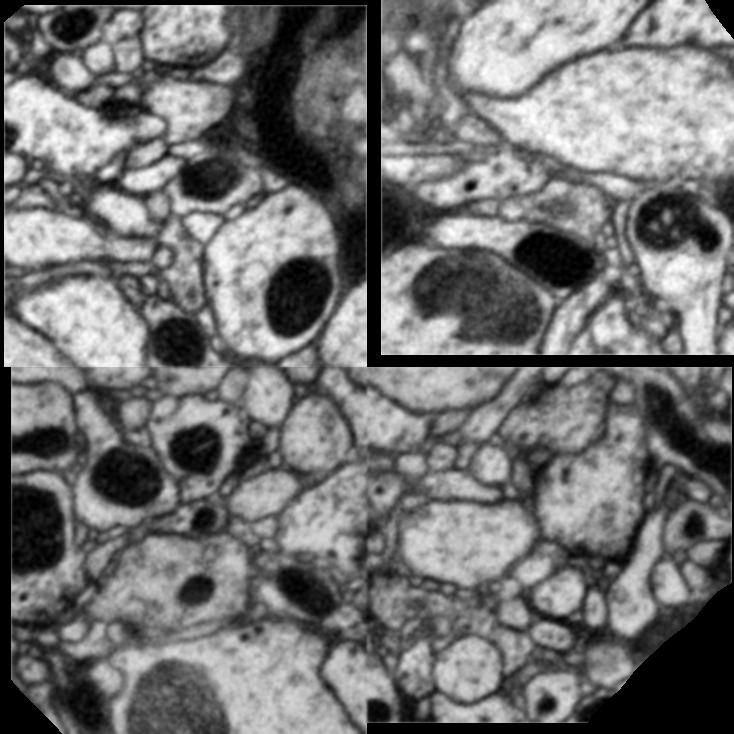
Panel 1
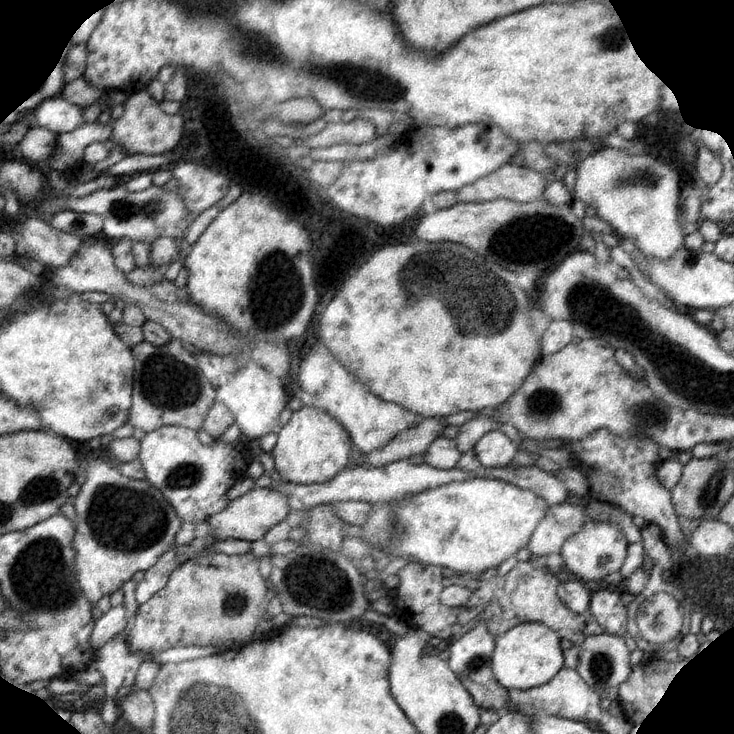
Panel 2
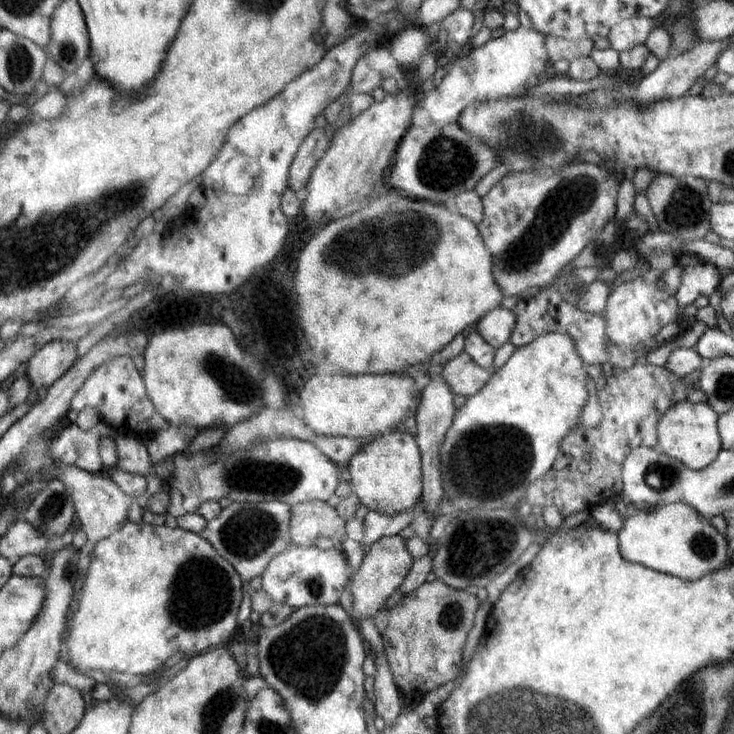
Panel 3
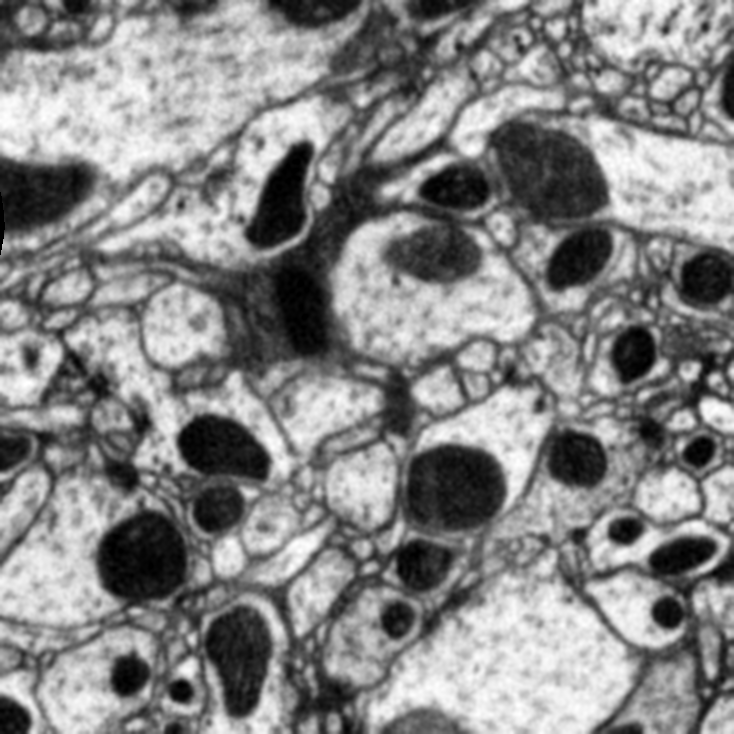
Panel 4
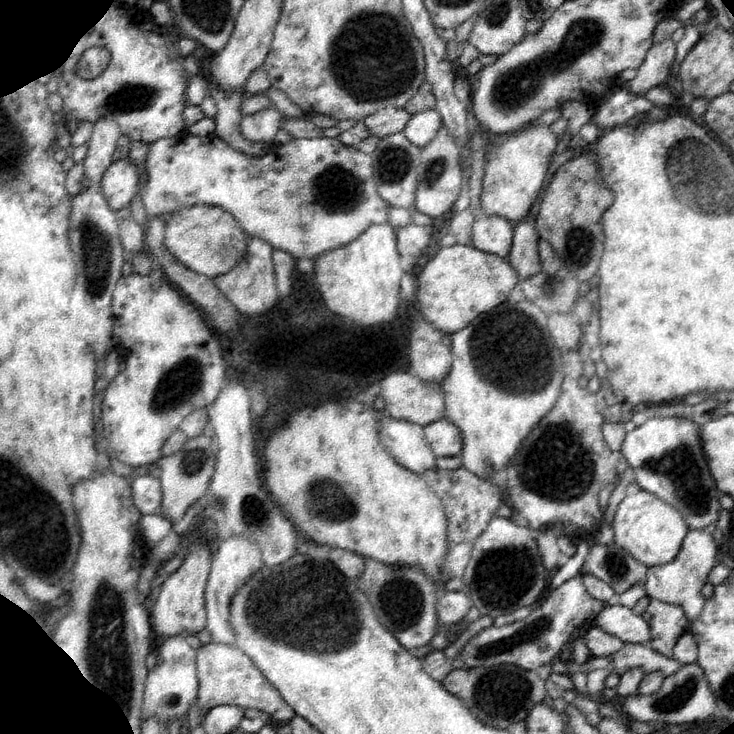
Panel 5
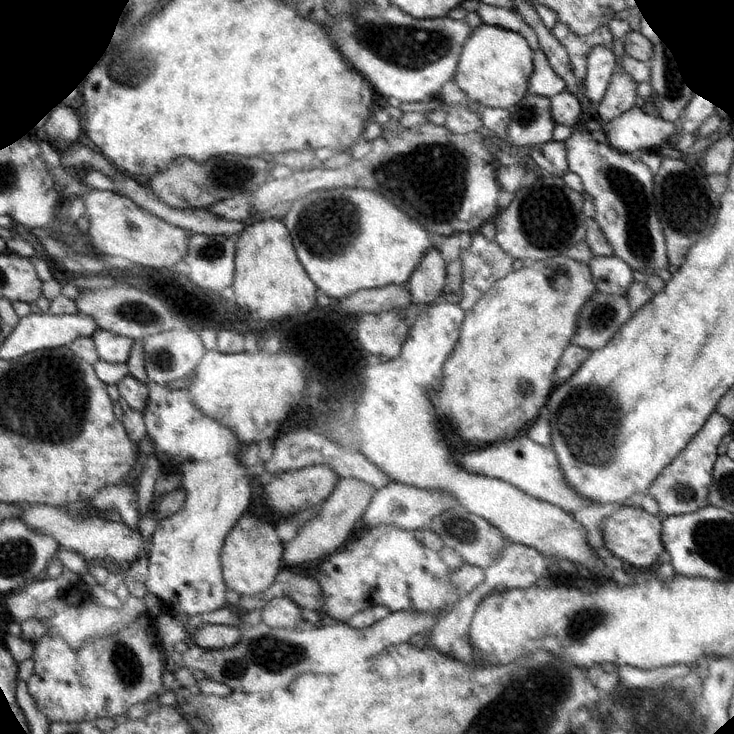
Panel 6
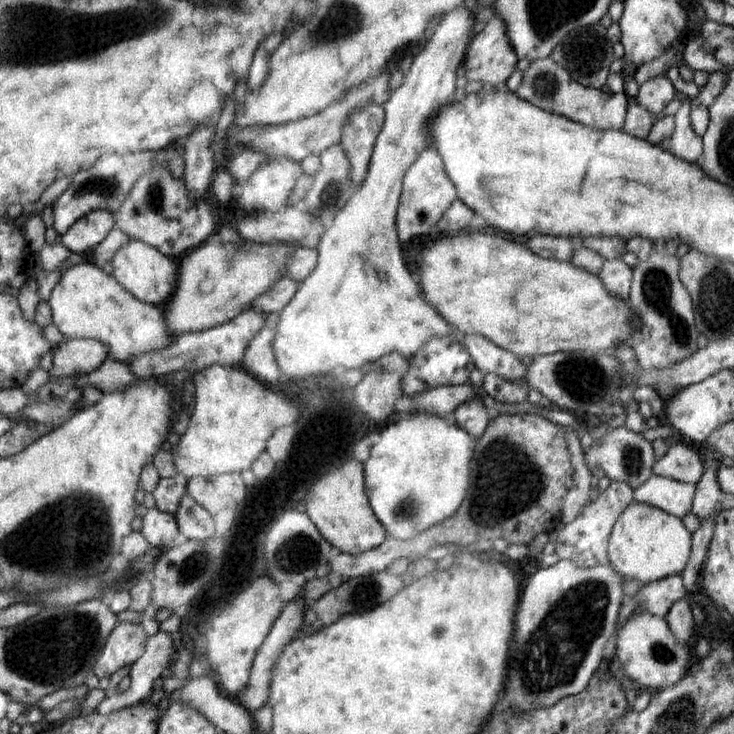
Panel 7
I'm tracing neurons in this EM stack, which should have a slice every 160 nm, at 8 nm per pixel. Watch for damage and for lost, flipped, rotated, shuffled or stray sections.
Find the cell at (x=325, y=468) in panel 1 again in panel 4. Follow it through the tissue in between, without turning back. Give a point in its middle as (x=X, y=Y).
(x=361, y=487)

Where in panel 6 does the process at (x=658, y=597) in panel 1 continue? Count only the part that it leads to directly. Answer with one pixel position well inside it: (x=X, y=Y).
(x=716, y=158)

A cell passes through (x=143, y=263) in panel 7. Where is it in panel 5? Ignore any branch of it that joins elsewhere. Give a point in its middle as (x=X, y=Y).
(x=208, y=240)

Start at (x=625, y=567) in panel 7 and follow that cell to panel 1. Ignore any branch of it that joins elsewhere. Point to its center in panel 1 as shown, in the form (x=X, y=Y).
(x=470, y=669)

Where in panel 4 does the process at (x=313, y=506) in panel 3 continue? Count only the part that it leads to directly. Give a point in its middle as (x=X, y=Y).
(x=274, y=521)

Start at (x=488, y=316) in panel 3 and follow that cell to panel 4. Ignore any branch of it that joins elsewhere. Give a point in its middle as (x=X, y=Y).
(x=482, y=357)

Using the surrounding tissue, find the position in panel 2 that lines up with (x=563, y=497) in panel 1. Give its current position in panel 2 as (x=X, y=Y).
(x=589, y=468)

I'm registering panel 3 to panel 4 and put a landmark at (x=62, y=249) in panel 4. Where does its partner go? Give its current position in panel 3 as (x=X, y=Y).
(x=45, y=309)

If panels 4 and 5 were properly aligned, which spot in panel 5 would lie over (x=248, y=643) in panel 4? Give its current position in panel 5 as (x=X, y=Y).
(x=519, y=108)

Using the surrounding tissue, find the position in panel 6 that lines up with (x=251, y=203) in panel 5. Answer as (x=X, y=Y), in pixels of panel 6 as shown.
(x=213, y=496)

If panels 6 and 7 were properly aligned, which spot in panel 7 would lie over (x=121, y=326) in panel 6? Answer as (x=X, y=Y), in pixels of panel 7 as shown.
(x=194, y=545)

